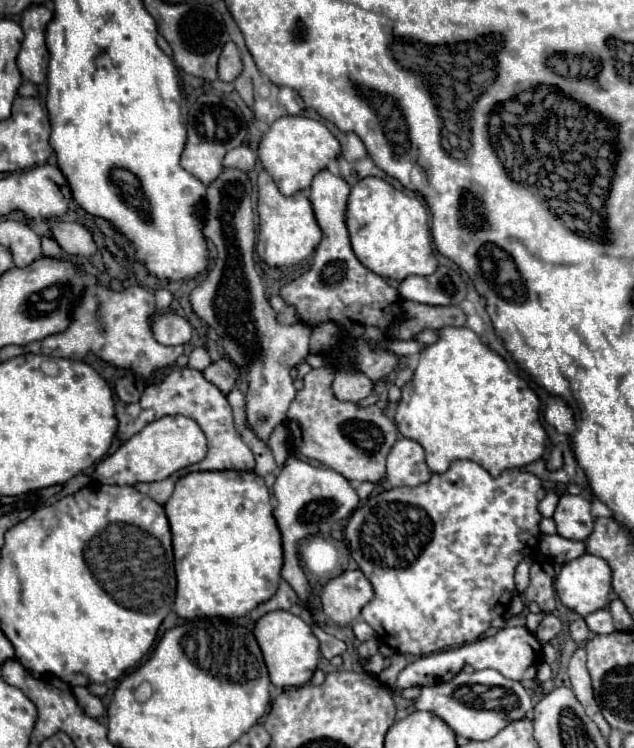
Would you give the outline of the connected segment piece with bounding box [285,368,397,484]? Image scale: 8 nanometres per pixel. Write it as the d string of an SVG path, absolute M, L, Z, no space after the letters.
M331 368L311 370L303 378L305 386L291 402L285 420L291 446L295 452L343 474L347 480L377 484L385 480L385 456L397 440L397 426L375 404L357 408L353 402L339 402L331 392L333 378L335 370Z

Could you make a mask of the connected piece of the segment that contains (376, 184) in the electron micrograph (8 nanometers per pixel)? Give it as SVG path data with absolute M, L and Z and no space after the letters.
M363 178L351 188L347 200L347 228L353 252L365 268L383 278L401 282L407 276L429 276L437 270L427 220L427 210L417 198L395 190L381 178Z

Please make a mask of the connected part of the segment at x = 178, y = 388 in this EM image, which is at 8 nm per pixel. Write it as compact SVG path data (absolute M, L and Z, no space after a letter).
M177 366L161 382L147 384L139 402L127 404L123 408L123 412L117 412L117 420L119 420L117 440L121 444L127 442L133 434L143 430L149 422L159 420L159 418L169 416L169 414L181 414L181 416L193 418L207 436L209 452L201 462L197 462L197 464L193 464L189 468L183 468L183 470L171 474L169 478L165 478L161 482L149 482L149 484L137 484L135 486L139 492L147 494L157 504L163 506L167 502L167 498L173 494L175 480L179 476L183 476L183 474L189 474L189 472L195 472L195 470L245 470L245 472L251 472L255 468L253 452L249 450L249 446L243 442L243 438L239 436L239 432L235 428L231 406L229 406L227 398L221 394L221 390L217 390L217 386L213 386L211 382L205 382L205 378L203 378L203 374L199 370L193 370L189 366L183 366L183 368Z

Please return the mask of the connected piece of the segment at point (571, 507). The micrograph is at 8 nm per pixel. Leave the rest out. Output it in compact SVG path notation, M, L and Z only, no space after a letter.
M573 494L561 496L553 520L557 524L557 534L569 540L585 540L593 532L595 522L591 516L591 502Z

